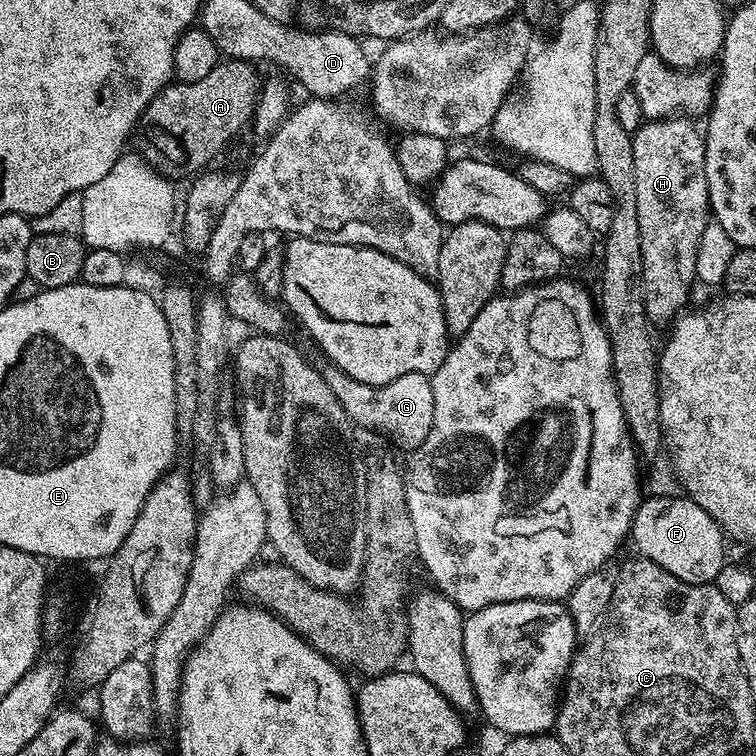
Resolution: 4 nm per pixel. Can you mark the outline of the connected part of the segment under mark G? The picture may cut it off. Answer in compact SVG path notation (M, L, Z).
M331 362L321 363L319 369L324 383L338 398L353 425L387 436L392 443L406 452L415 451L425 441L434 416L433 386L428 376L404 374L386 386L374 387L350 378Z

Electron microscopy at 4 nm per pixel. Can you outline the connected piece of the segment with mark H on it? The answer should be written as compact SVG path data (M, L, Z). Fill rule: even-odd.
M688 118L648 120L636 129L634 146L634 182L638 190L638 226L642 226L642 266L644 267L644 301L646 315L653 325L667 325L685 311L684 303L692 292L696 279L698 242L704 227L710 222L704 138Z

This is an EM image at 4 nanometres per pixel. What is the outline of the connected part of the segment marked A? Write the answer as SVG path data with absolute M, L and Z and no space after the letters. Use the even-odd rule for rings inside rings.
M225 59L216 64L206 78L198 78L193 84L169 83L148 104L148 111L140 116L139 125L134 133L135 151L157 169L165 178L174 176L195 177L209 167L208 164L240 131L249 127L256 115L256 101L260 98L261 77L256 77L255 63L247 60Z

